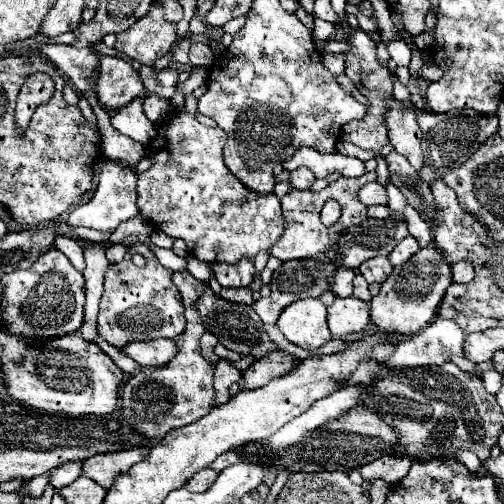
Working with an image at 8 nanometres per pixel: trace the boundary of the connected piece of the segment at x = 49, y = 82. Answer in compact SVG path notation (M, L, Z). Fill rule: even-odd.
M36 72L28 76L24 82L20 94L18 94L18 104L16 104L16 124L26 128L28 122L34 114L34 110L40 104L46 104L52 98L54 92L54 80L48 74Z

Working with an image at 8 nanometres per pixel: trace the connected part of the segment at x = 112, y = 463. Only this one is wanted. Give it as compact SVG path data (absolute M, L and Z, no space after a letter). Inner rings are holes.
M136 446L120 452L106 452L106 454L96 454L92 458L84 460L84 476L92 478L104 488L110 488L118 476L128 472L132 464L138 464L144 460L144 456L150 452L150 446Z

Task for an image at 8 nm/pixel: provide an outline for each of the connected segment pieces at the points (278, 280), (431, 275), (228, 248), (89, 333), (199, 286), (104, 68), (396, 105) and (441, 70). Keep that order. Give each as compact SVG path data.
M328 252L328 260L288 260L288 262L282 262L282 266L272 274L272 280L270 280L272 294L256 300L252 304L252 308L262 318L262 322L276 324L280 312L288 304L302 300L302 298L320 298L322 292L330 290L330 278L332 278L332 272L336 270L336 264L330 258L332 258L332 252Z
M430 242L418 254L414 254L400 268L394 268L388 280L382 284L378 296L370 302L370 318L380 328L380 332L416 334L428 326L428 318L436 316L444 292L452 284L452 266L444 260L444 254Z
M190 94L184 106L178 110L174 124L162 124L158 128L156 140L150 142L150 156L154 156L154 164L146 172L138 174L138 206L140 214L148 222L172 238L182 238L188 244L190 254L202 262L238 264L242 258L254 262L258 252L270 252L270 248L280 240L286 228L286 220L282 216L280 198L274 192L260 196L258 192L244 188L244 184L240 184L240 180L228 172L222 160L224 140L226 132L222 128L210 128L198 120L198 100Z
M92 244L84 250L86 256L86 306L84 306L84 324L80 326L80 334L84 340L94 342L96 340L96 316L98 316L98 302L102 296L102 282L104 282L104 272L110 266L105 256L105 249Z
M188 270L174 274L174 284L180 290L184 308L186 308L186 330L174 338L176 342L176 356L160 368L140 370L132 374L120 390L120 402L128 410L128 416L124 422L134 432L140 432L140 436L148 440L160 440L164 434L168 434L174 428L180 428L184 424L192 424L200 420L204 414L208 414L216 404L216 392L212 386L214 380L214 364L204 358L200 350L200 336L206 332L198 312L192 308L192 304L200 298L200 294L208 287L208 283L190 276Z
M116 56L100 58L100 78L96 84L100 104L106 108L122 108L140 96L142 90L144 86L132 64Z
M394 100L386 114L386 124L388 124L388 136L394 150L404 154L408 162L420 172L424 166L422 148L420 148L422 132L416 122L416 116L410 114L400 102Z
M422 66L422 70L420 70L420 74L422 74L422 78L426 78L426 80L430 80L430 82L434 82L434 80L440 80L444 74L446 74L446 66Z

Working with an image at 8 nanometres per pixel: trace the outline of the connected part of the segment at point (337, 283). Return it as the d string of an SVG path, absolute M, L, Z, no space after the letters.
M338 268L338 272L332 278L332 292L336 296L350 296L352 294L352 278L354 278L354 274L348 274L348 268Z

